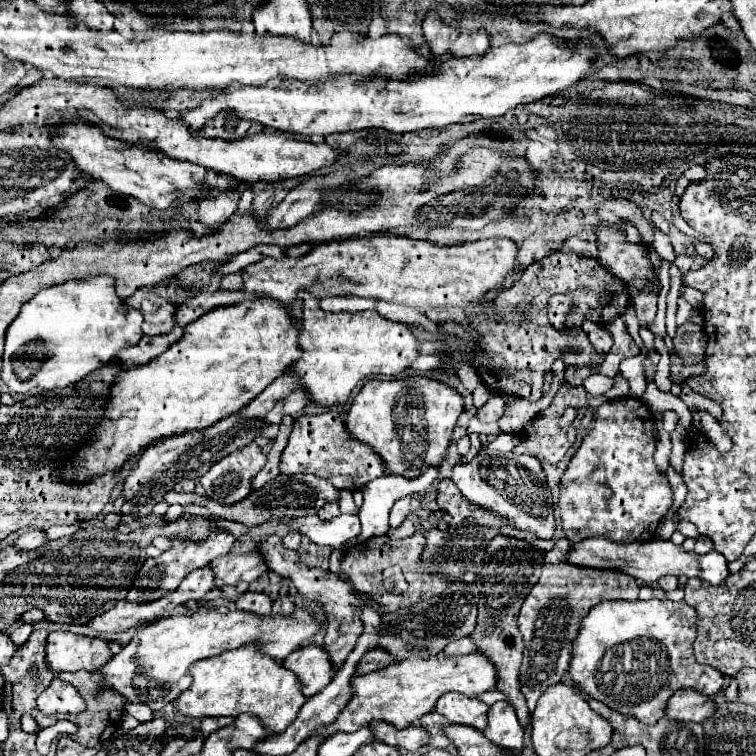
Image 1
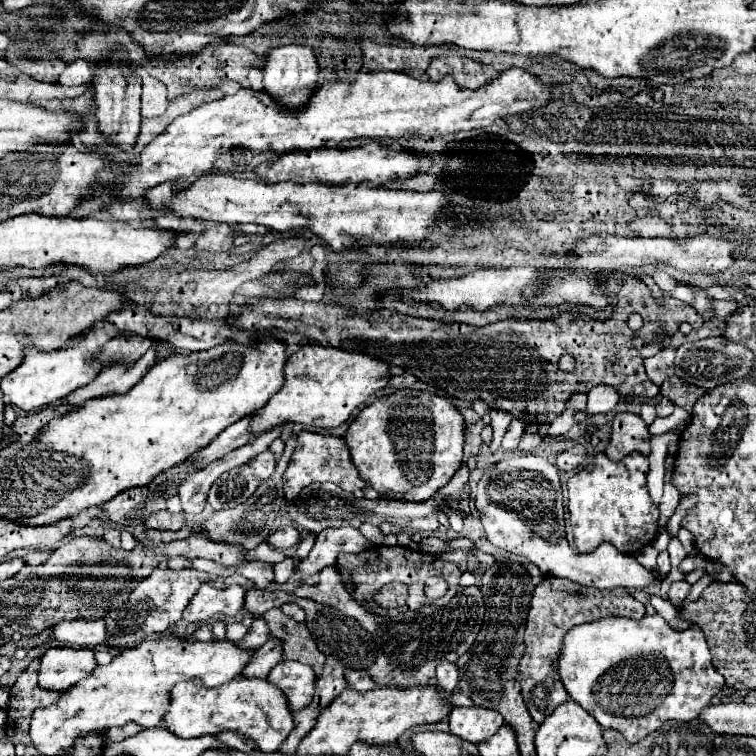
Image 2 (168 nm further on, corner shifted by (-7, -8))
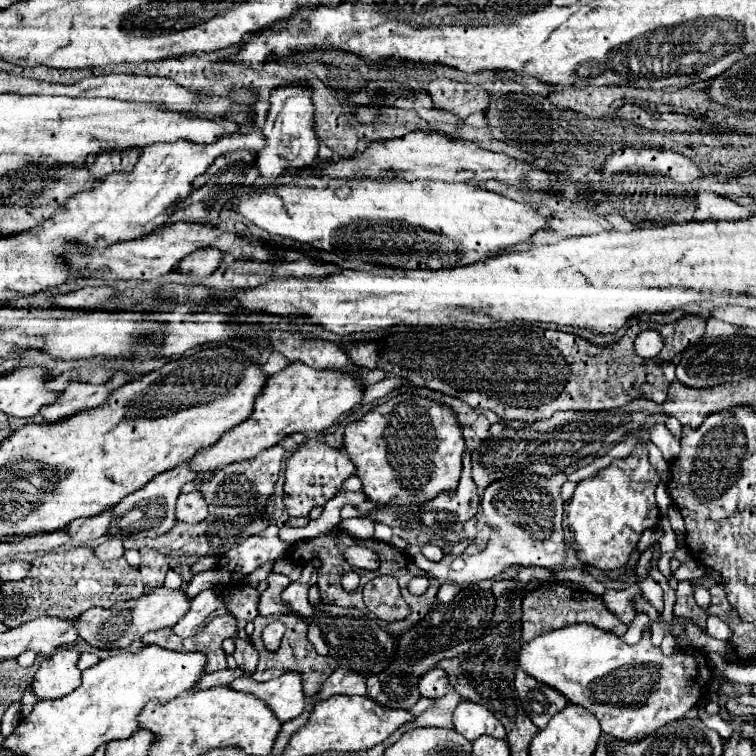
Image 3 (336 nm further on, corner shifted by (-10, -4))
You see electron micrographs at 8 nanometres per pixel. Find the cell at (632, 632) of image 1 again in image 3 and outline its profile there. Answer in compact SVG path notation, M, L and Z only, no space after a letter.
M586 623L568 625L556 633L548 631L524 643L518 651L516 667L522 669L526 675L534 677L536 681L540 681L542 685L548 685L560 691L570 703L582 705L584 709L588 709L598 719L604 735L610 735L622 741L644 739L646 735L660 729L662 725L676 721L680 717L692 715L696 709L694 705L700 701L702 693L706 691L712 679L712 671L708 669L704 655L700 653L686 655L678 651L676 655L666 657L658 647L650 643L650 635L642 635L642 639L636 645L626 645L620 641L618 635L596 629Z

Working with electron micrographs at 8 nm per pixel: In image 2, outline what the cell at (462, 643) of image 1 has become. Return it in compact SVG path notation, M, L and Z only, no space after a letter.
M443 661L443 663L437 667L437 685L439 685L443 691L453 691L453 689L457 687L457 681L459 681L457 665L455 665L455 663L449 663L449 661Z

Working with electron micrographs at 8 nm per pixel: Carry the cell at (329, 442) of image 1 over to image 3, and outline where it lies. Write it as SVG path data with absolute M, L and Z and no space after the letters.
M316 439L300 445L296 453L286 463L286 481L284 481L284 507L290 517L306 517L314 505L324 505L340 489L344 479L354 475L354 465L346 457L344 449L332 449Z

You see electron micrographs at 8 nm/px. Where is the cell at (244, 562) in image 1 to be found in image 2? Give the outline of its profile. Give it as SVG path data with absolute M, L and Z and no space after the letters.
M203 583L191 603L183 611L183 619L187 623L199 623L207 621L213 615L227 615L235 617L245 603L245 587L241 585L231 585L225 589L217 589L209 583Z

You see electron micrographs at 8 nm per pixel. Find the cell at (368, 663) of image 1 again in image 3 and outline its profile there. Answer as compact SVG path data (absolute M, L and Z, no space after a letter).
M338 667L320 687L320 701L332 697L332 695L366 695L366 683L364 677L358 673L344 673L342 667Z

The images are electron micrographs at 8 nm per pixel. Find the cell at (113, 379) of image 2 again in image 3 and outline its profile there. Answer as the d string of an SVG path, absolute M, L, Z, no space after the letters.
M70 381L68 387L60 393L60 397L52 405L48 405L46 409L40 409L40 415L44 417L46 423L58 423L62 419L68 419L70 415L76 415L86 409L94 409L106 403L108 395L110 395L110 389L106 385Z

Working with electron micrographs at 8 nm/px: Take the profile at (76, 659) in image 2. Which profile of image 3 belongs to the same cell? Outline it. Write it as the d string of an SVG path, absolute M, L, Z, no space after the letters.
M68 647L46 657L30 685L34 695L40 701L44 701L44 699L60 699L72 693L80 685L82 675L80 669L76 667L76 661L78 651L72 651Z

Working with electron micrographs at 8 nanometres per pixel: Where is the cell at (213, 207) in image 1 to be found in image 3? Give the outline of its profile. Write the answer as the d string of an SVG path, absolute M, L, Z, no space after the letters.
M200 249L194 251L192 255L184 257L180 265L176 265L176 271L180 273L196 273L196 275L210 275L218 269L222 261L222 253L218 249Z

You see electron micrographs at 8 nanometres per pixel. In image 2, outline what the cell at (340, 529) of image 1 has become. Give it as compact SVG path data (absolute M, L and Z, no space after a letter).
M281 527L277 529L273 535L269 535L269 543L273 547L281 547L281 549L297 549L297 545L301 543L301 533L295 527Z

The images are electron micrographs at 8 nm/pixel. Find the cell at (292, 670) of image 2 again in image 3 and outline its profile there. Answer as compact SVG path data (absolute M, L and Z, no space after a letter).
M284 673L266 683L256 683L252 677L238 677L230 685L240 693L252 693L260 697L280 723L296 719L304 711L304 693L300 673Z

